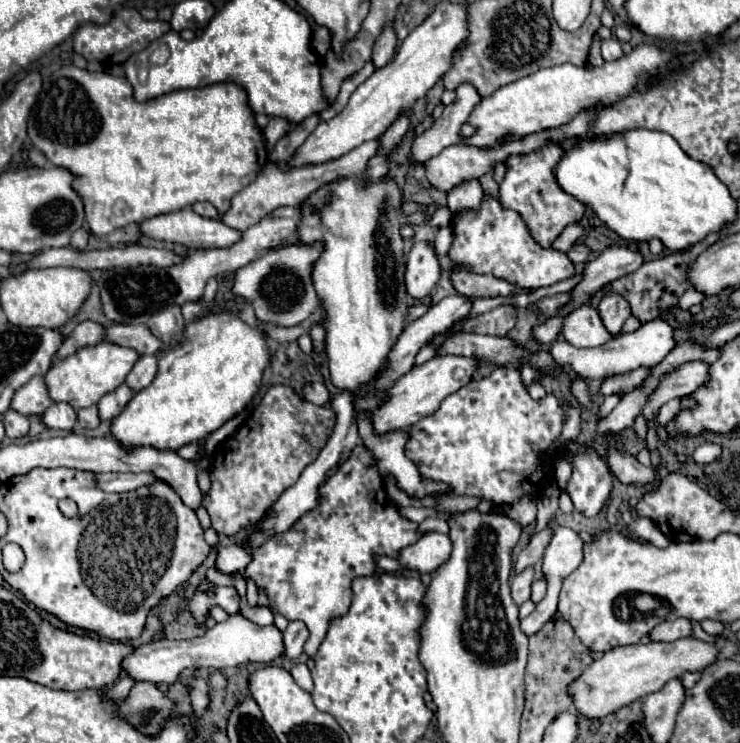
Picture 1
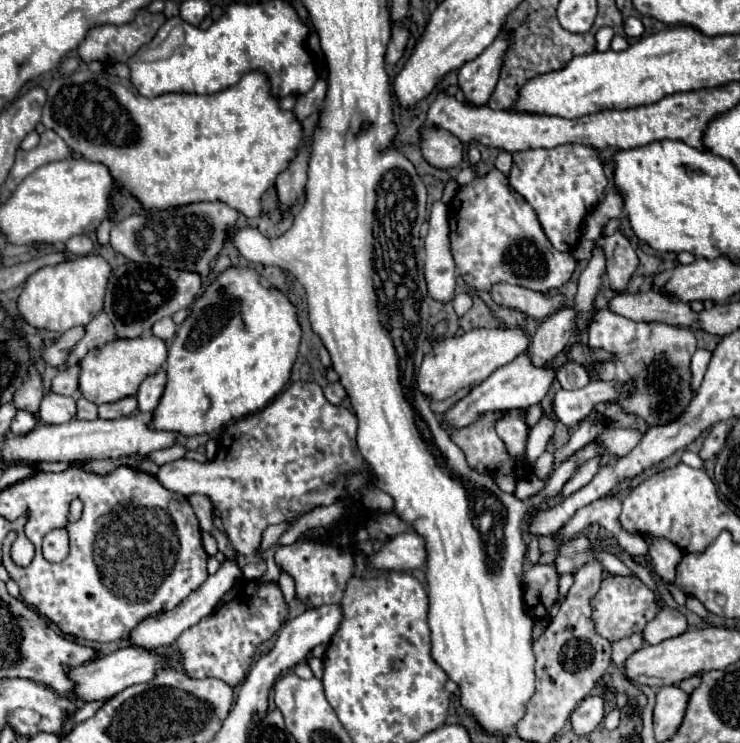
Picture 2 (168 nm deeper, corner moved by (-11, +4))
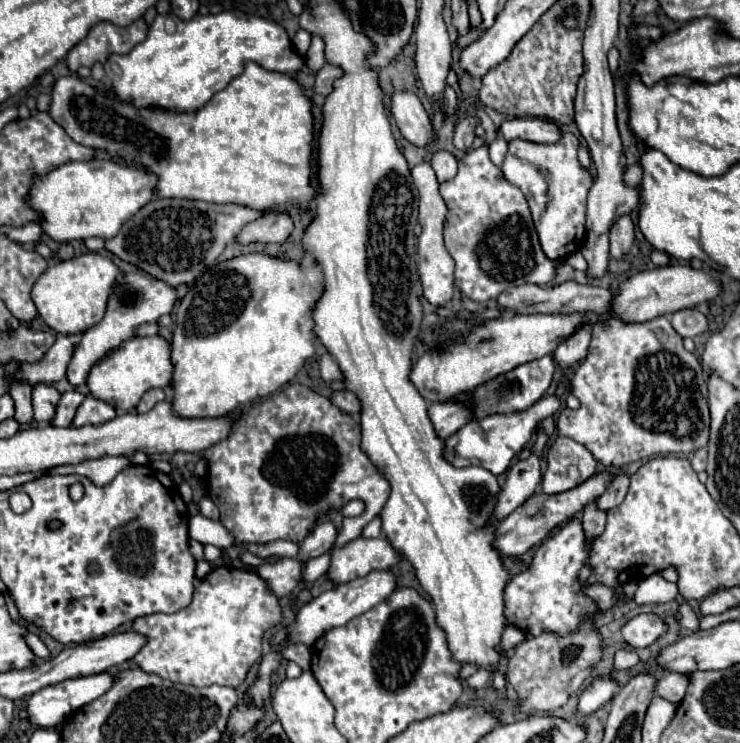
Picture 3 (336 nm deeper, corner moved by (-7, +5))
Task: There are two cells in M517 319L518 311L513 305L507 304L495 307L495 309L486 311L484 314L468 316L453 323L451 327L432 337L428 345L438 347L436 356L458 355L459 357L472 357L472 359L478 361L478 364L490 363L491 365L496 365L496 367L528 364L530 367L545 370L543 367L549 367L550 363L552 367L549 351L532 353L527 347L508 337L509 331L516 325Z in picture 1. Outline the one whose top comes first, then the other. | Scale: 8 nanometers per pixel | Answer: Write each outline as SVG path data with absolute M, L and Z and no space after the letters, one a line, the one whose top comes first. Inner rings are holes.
M507 304L495 307L491 311L472 317L463 318L438 335L432 337L428 345L438 347L453 334L478 333L478 335L505 336L516 325L517 308Z
M453 334L441 346L438 346L436 356L441 355L472 357L478 361L478 364L490 363L496 367L528 364L530 367L545 370L543 367L549 367L549 363L552 367L549 351L532 353L508 335Z

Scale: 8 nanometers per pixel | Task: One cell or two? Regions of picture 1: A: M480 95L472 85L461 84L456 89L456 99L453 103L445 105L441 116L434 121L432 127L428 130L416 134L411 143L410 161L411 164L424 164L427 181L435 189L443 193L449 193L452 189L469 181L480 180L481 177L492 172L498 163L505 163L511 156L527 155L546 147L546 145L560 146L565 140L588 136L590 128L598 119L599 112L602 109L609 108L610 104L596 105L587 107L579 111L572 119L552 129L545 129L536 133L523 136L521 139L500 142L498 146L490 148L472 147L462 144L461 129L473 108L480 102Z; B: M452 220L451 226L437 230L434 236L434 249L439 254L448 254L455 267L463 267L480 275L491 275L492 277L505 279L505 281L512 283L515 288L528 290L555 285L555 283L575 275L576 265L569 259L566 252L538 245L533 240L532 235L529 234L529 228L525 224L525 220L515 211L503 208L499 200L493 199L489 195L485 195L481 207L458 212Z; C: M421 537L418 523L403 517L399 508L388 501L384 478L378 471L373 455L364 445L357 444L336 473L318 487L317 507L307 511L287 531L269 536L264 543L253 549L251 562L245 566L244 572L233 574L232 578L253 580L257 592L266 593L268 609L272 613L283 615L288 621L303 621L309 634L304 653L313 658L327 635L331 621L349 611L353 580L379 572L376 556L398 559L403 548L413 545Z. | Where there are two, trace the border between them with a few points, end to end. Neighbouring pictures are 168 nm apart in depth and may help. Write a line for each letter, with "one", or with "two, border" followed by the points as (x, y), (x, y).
A: two, border (461, 142), (459, 141), (443, 148), (423, 163)
B: two, border (451, 225), (453, 242), (445, 253)
C: one

